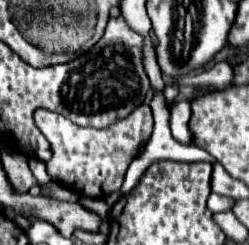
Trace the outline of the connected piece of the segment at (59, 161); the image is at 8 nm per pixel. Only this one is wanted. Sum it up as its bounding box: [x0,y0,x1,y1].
[34,104,154,198]

